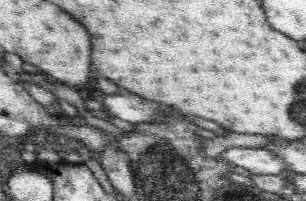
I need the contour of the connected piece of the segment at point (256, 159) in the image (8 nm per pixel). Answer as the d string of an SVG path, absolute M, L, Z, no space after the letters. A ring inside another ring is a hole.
M230 147L220 155L233 165L242 166L255 174L279 174L287 170L287 165L281 155L269 151L269 148L254 149L245 147Z

